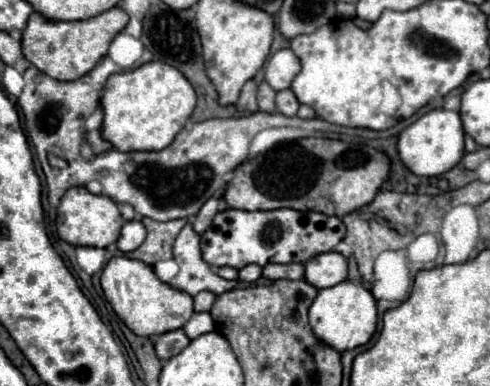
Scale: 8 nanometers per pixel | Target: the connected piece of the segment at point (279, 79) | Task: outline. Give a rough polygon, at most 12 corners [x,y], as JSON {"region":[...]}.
{"region":[[290,48],[278,50],[264,64],[274,90],[290,88],[300,62]]}

